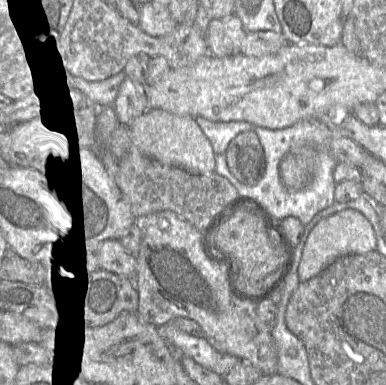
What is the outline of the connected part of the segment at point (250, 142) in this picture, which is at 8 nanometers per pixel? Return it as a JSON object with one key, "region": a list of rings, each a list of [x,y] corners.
{"region":[[[254,131],[238,134],[229,143],[225,155],[230,172],[241,183],[254,186],[264,176],[264,150]]]}

